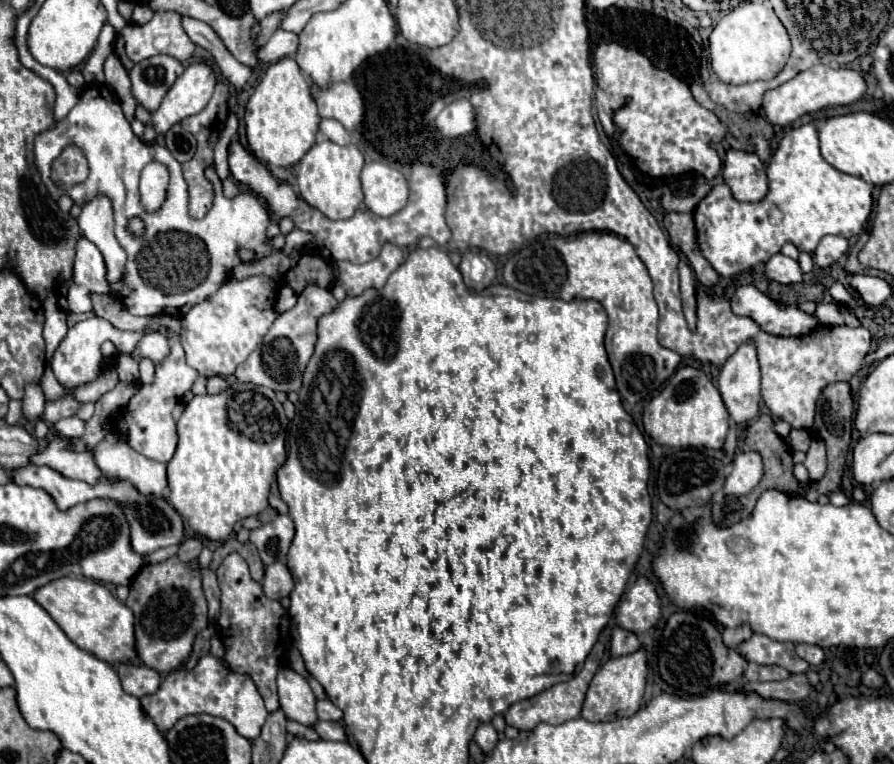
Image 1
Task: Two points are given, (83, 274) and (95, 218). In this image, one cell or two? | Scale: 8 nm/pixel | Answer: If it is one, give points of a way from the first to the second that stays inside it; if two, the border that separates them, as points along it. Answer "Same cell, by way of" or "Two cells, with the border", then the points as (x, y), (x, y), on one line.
Two cells, with the border (81, 234), (84, 234), (84, 237), (89, 239), (91, 244), (96, 245), (102, 252), (107, 267), (106, 277), (110, 284)

